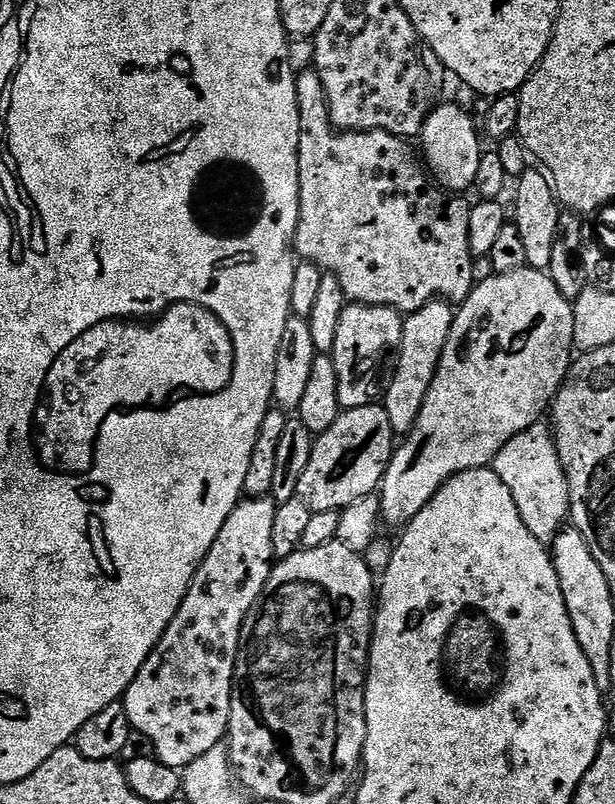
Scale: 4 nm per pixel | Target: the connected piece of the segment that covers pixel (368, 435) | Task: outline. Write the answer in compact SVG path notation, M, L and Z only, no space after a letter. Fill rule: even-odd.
M383 403L367 404L341 411L340 416L330 426L330 430L319 433L315 437L310 454L310 462L302 473L302 482L298 482L297 497L306 502L313 512L340 512L346 506L358 502L358 498L373 495L379 489L392 460L394 451L394 433L390 426L390 414L386 414Z

